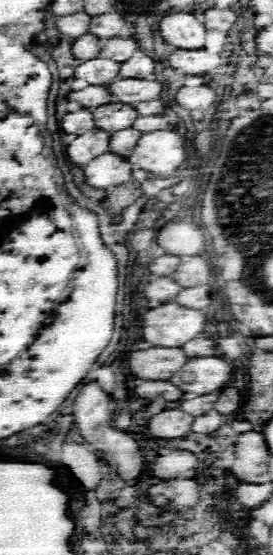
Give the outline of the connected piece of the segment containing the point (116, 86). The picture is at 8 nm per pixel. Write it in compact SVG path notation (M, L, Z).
M119 79L109 85L109 91L125 105L137 107L143 101L157 101L161 97L161 85L147 79Z

